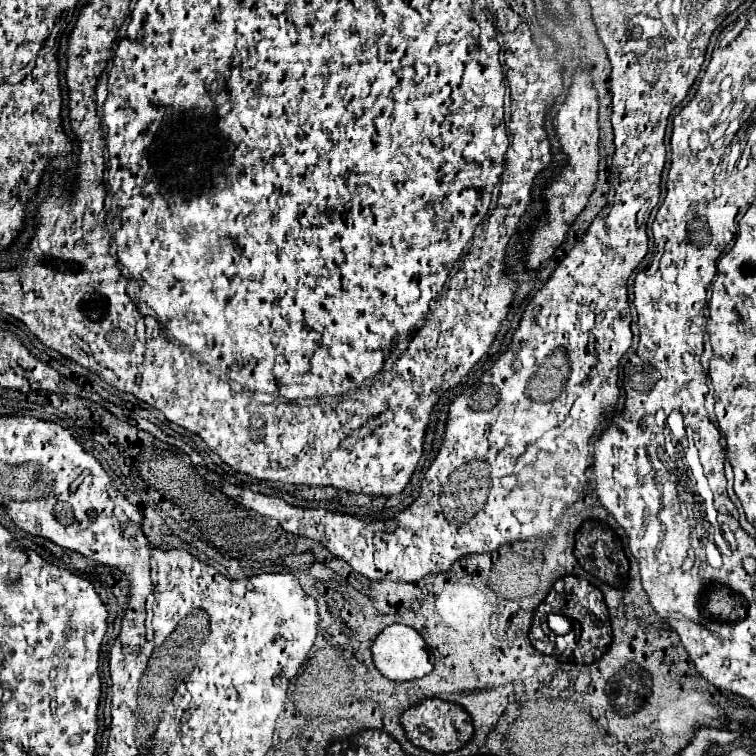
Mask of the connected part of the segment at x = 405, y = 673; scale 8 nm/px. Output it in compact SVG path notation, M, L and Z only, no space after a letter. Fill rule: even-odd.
M390 625L386 627L372 643L372 653L374 653L374 663L376 669L392 679L392 681L414 681L422 679L434 669L434 655L428 651L426 641L408 625Z

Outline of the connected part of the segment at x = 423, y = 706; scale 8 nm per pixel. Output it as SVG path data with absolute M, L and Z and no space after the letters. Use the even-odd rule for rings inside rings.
M424 699L422 703L410 707L400 723L406 731L406 737L412 739L414 745L432 751L432 753L448 753L448 751L460 751L464 745L468 745L474 737L472 717L456 703L448 703L442 699Z

